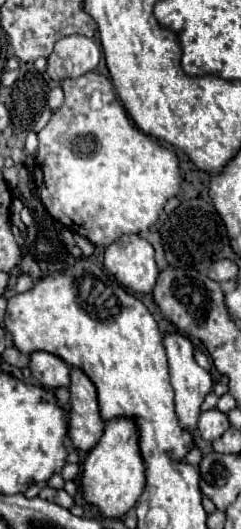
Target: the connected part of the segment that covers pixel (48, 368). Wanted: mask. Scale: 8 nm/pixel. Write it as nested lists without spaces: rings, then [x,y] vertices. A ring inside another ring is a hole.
[[[33,353],[29,369],[33,379],[43,387],[69,387],[69,365],[51,353]]]

